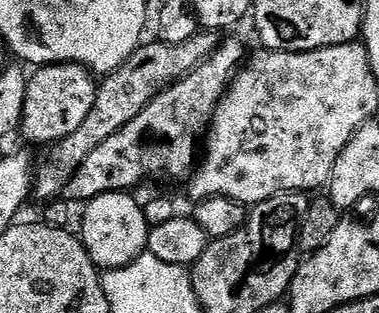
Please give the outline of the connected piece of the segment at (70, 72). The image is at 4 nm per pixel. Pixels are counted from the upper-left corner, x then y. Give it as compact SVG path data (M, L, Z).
M56 63L34 71L26 94L21 130L34 143L54 145L76 133L98 100L95 76L77 63Z

